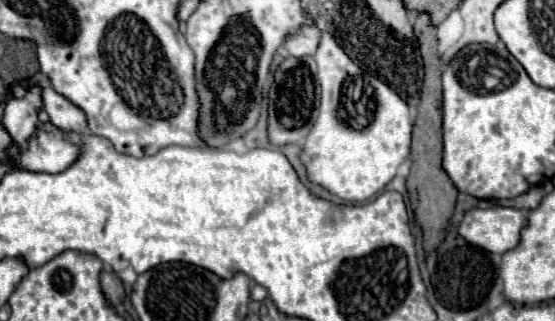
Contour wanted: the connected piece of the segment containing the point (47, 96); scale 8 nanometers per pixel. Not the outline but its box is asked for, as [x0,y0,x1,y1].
[40,82,86,132]

